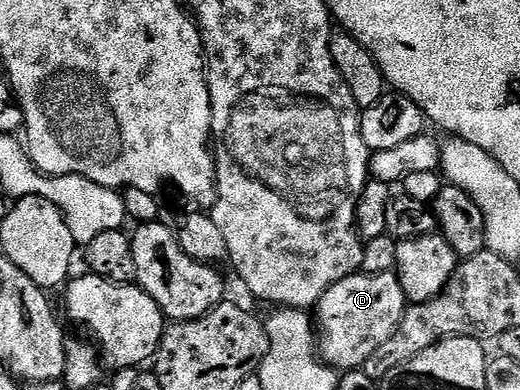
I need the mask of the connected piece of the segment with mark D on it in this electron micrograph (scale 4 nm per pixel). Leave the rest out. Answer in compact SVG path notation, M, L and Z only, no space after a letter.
M357 272L340 279L324 295L316 306L316 348L323 361L336 371L349 371L362 369L366 360L380 348L388 343L390 336L396 331L400 319L407 307L407 299L404 295L404 287L400 287L400 279L397 272L388 273L364 273Z

